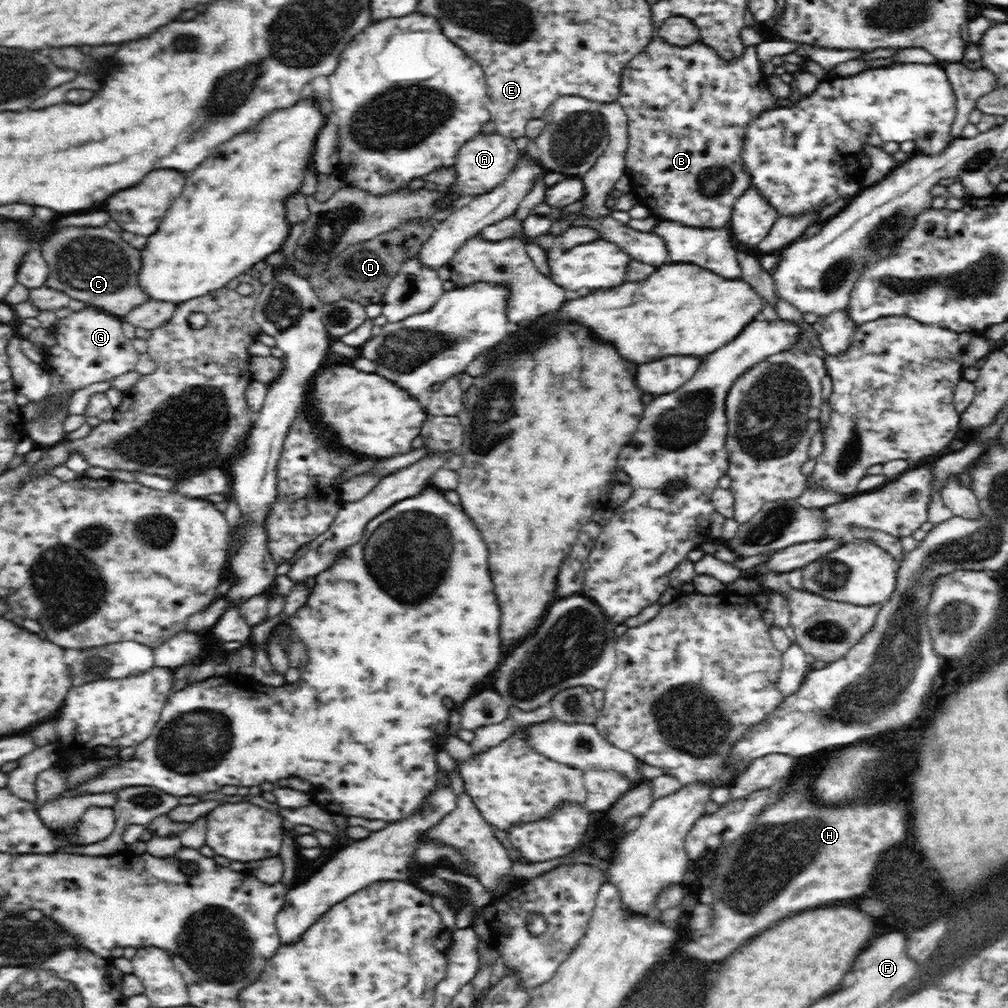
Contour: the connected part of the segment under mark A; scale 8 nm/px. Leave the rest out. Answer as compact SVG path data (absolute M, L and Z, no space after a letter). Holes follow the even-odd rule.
M497 134L476 136L459 152L459 160L456 164L459 176L449 192L457 192L458 197L469 193L475 196L486 194L506 182L514 174L522 156L514 139L504 138ZM457 184L461 184L463 188L457 187Z

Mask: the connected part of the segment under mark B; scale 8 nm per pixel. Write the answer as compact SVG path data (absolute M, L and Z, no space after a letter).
M656 36L642 54L634 57L623 74L623 89L618 102L624 108L628 116L628 133L630 142L626 153L627 179L629 180L631 194L638 199L638 204L651 210L657 219L662 221L674 221L683 227L692 229L720 230L728 226L732 206L748 189L749 179L740 164L740 150L744 139L744 130L747 123L752 121L760 111L777 106L765 81L765 76L758 68L756 49L753 46L745 46L744 52L736 58L724 58L717 50L702 42L691 44L687 47L672 46L664 39Z

